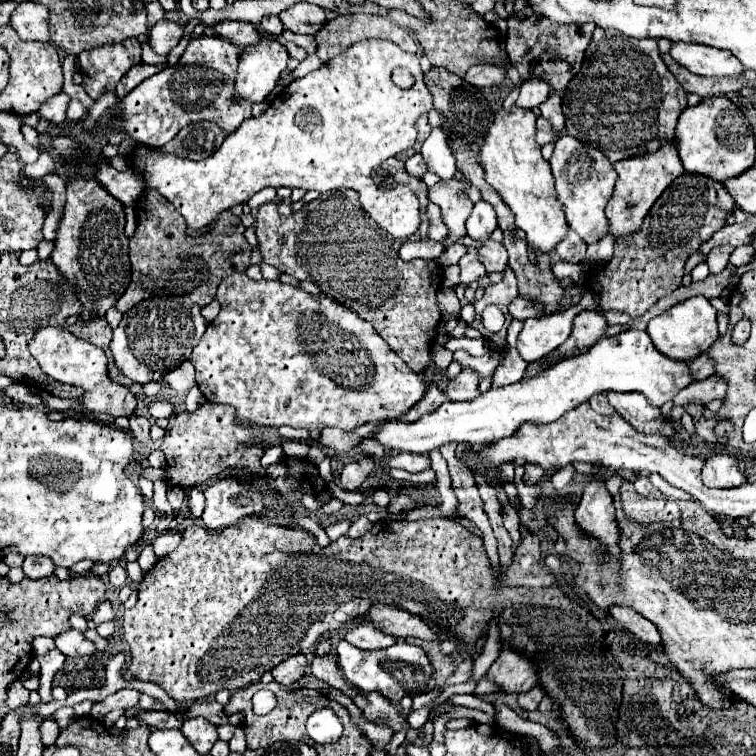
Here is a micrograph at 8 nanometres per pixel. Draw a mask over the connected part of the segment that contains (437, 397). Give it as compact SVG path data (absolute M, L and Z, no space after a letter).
M430 382L430 384L428 384L428 392L424 394L424 400L416 402L416 406L414 406L414 408L410 408L410 410L402 416L402 420L412 422L412 420L420 418L422 414L432 412L434 408L438 408L444 400L448 400L448 398L446 398L446 394L436 386L436 382Z

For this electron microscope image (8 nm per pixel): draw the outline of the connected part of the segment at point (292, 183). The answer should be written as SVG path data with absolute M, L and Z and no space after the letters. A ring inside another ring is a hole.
M364 40L352 44L352 48L346 48L308 76L288 84L280 92L280 96L270 102L268 110L264 110L260 116L244 120L244 124L240 124L236 132L228 134L224 138L224 144L206 160L192 162L142 146L136 146L126 158L134 166L134 170L144 176L148 188L156 188L166 200L170 200L174 208L186 218L186 224L194 230L212 224L220 212L228 210L234 204L246 202L264 186L288 186L316 192L352 188L360 194L362 208L376 220L382 230L386 230L394 238L408 238L418 230L420 224L416 194L405 185L397 185L388 190L376 188L372 180L372 170L380 166L382 160L414 146L416 120L430 110L432 94L422 82L418 56L404 52L390 40ZM394 68L408 68L416 78L414 86L408 90L398 88L392 82Z

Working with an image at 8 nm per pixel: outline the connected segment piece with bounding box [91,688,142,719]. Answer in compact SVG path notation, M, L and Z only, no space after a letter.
M130 688L118 690L116 694L107 696L102 702L94 704L91 709L91 716L99 719L110 711L116 710L116 708L124 708L124 710L132 708L132 706L138 704L140 694L142 694L140 690L130 690Z

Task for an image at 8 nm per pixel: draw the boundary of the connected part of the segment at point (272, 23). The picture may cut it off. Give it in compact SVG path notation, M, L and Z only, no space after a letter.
M266 14L260 22L260 26L264 28L264 32L270 36L270 40L276 40L282 36L282 30L284 26L280 24L280 18L278 16L272 16L272 14Z

